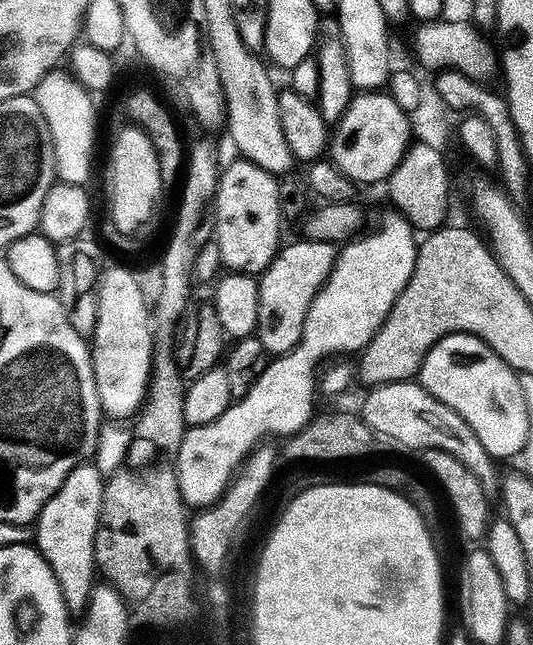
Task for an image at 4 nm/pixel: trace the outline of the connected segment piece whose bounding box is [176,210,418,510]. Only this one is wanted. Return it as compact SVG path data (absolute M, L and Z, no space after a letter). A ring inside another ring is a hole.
M395 210L389 212L389 216L383 218L377 232L369 231L343 245L342 251L336 257L336 269L328 279L328 285L320 291L314 306L310 308L310 318L306 318L306 330L300 347L286 356L273 359L268 365L266 374L258 378L256 385L248 391L248 395L233 403L232 408L226 410L222 418L218 418L218 422L210 422L210 426L198 426L185 431L182 450L176 459L176 473L180 483L180 493L189 509L212 508L227 494L228 487L236 479L237 472L243 468L244 461L251 456L255 448L276 438L272 436L284 436L283 438L296 436L312 423L318 412L316 392L318 396L318 373L321 371L320 363L323 360L352 358L348 357L352 355L355 357L374 342L374 338L390 318L406 286L411 282L418 255L417 233L412 225L399 212Z

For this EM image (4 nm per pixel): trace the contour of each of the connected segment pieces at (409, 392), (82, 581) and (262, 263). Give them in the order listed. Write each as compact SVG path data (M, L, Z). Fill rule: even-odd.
M418 382L387 384L386 387L375 387L371 392L364 404L362 418L380 436L392 437L399 447L418 452L449 453L485 482L490 482L495 476L497 463L475 430L456 411L438 402Z
M83 464L66 478L62 490L46 502L42 514L36 519L35 547L46 558L62 586L69 613L80 614L91 602L92 589L98 584L96 539L102 518L105 477L102 478L94 464ZM97 576L97 579L96 579Z
M240 158L237 164L232 164L223 169L220 177L220 189L216 192L216 207L214 209L214 241L221 252L222 265L229 273L242 276L261 277L264 272L276 260L280 253L282 241L280 241L280 222L282 215L280 210L281 181L271 172L260 168L251 161Z

